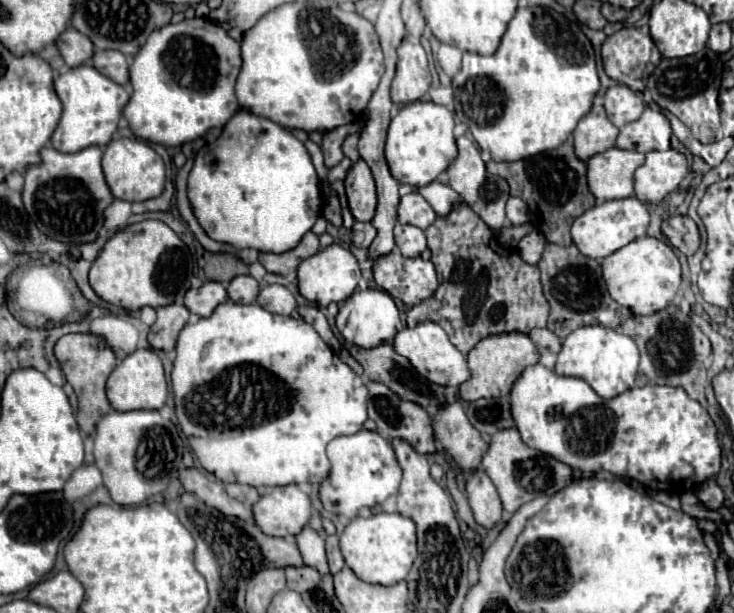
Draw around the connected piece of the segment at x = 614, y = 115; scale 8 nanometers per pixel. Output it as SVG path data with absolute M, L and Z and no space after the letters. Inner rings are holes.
M616 83L608 87L604 95L604 109L608 113L608 119L616 127L624 127L626 123L636 121L636 117L640 117L640 113L644 111L644 105L638 93L634 93L622 83Z

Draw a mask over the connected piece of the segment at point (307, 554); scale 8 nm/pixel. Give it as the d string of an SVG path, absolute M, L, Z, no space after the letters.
M306 525L296 535L296 545L298 545L298 549L300 549L302 559L304 559L306 565L312 565L314 569L318 569L318 573L328 573L324 539L320 537L318 531L314 531L310 525Z

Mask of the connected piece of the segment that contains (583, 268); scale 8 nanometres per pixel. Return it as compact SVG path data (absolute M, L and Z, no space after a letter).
M546 243L544 255L538 261L538 269L542 273L544 297L550 303L548 329L556 333L560 339L568 337L574 329L582 325L602 325L602 327L616 329L624 321L620 305L614 303L606 291L606 285L600 273L600 263L596 259L582 255L576 249L576 245L562 247L562 245Z

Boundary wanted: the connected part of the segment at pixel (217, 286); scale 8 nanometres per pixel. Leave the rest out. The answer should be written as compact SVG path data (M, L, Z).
M216 281L204 283L200 289L188 289L184 295L184 305L196 317L210 317L216 305L226 301L226 287Z

